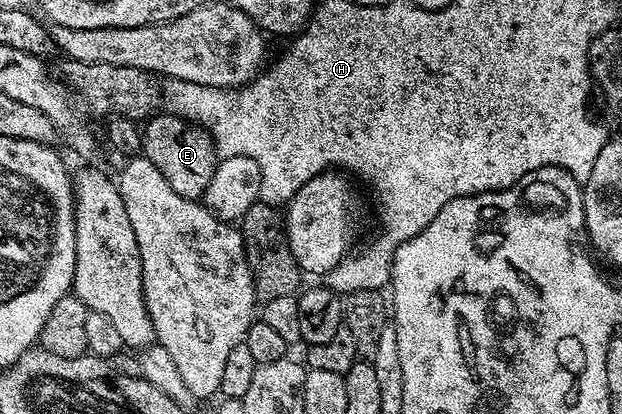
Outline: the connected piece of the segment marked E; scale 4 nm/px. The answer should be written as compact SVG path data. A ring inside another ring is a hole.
M168 112L154 113L144 123L140 153L147 160L151 160L155 168L159 168L163 180L167 180L167 184L171 184L171 188L175 188L179 196L194 200L204 195L207 184L211 184L211 176L219 161L219 155L208 130L194 126L185 118Z

